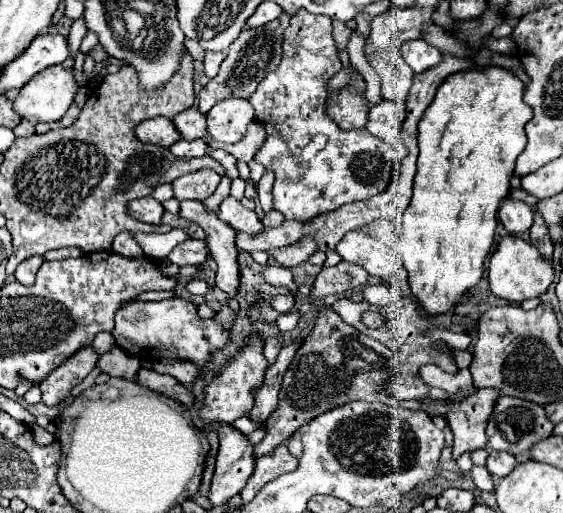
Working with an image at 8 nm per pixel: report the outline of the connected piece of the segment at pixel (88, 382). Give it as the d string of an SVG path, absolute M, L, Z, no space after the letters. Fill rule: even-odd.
M96 367L96 369L90 373L90 377L86 377L86 379L84 379L84 381L82 381L74 391L72 391L72 397L78 397L78 395L80 395L80 393L84 393L86 389L94 387L94 385L96 385L94 381L96 381L96 377L98 377L98 375L100 375L100 371L98 371L98 367Z

